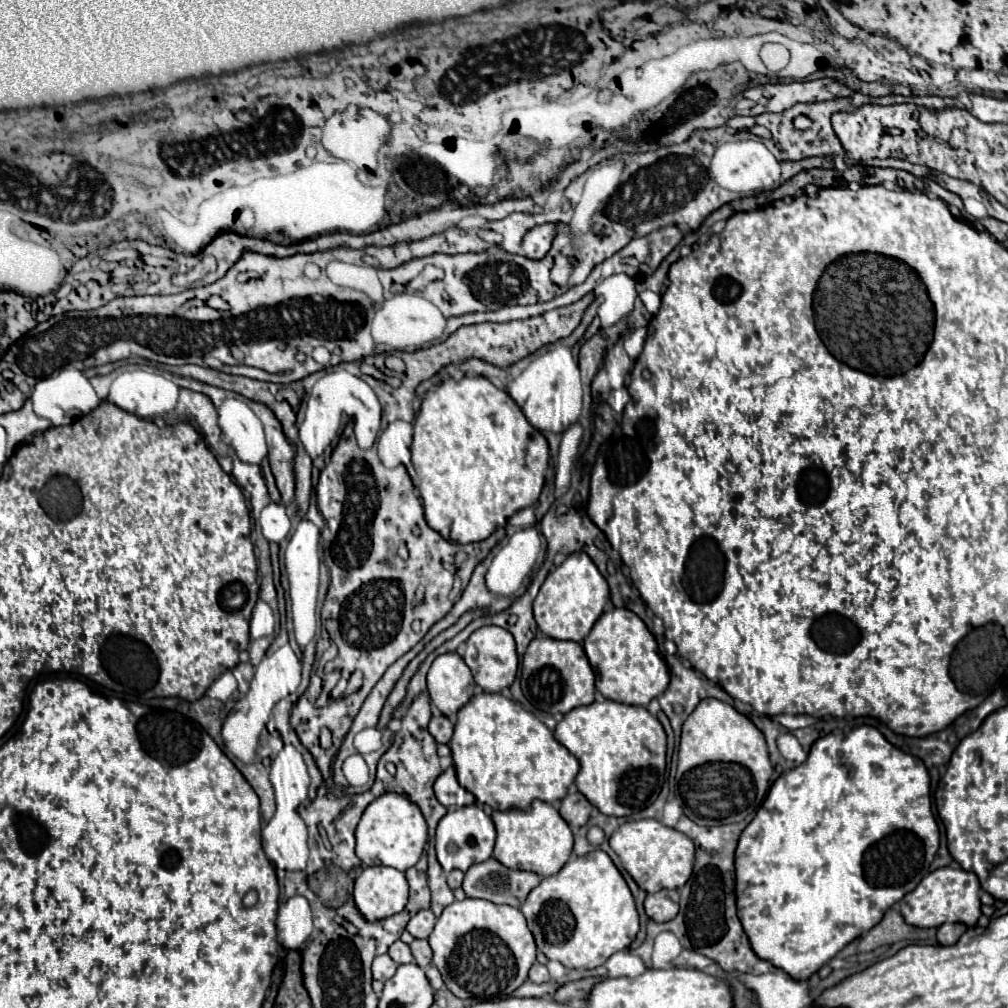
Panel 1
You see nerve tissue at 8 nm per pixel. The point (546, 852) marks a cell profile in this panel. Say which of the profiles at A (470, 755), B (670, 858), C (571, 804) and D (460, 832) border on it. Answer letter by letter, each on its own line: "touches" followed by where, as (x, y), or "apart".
A: touches (525, 808)
B: apart
C: touches (564, 818)
D: touches (495, 835)

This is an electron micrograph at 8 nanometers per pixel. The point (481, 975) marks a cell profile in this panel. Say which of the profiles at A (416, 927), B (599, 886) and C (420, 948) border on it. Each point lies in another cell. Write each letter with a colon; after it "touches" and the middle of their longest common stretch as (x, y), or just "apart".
A: touches (432, 929)
B: touches (528, 928)
C: touches (431, 949)

